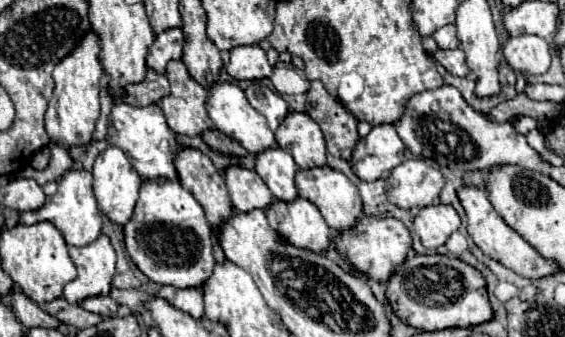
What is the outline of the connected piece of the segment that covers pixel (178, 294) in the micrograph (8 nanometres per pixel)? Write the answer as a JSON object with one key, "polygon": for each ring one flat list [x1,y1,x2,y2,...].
{"polygon":[[161,286,161,290,155,292,155,296,167,298,175,308,195,316,203,318,205,308,203,308,203,294,199,288,175,288,175,286]]}

